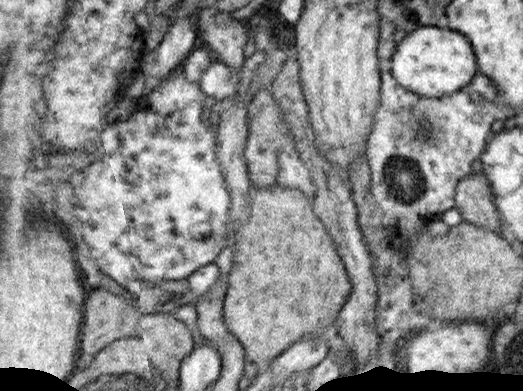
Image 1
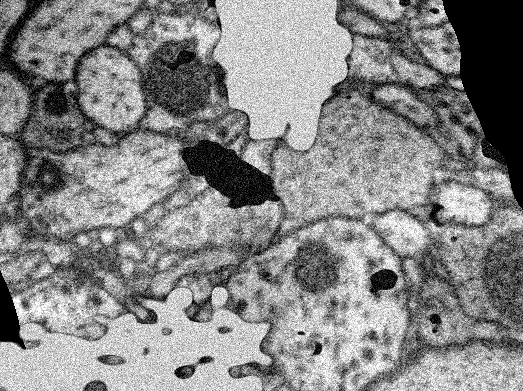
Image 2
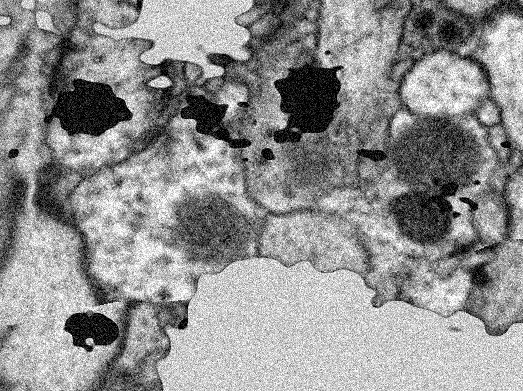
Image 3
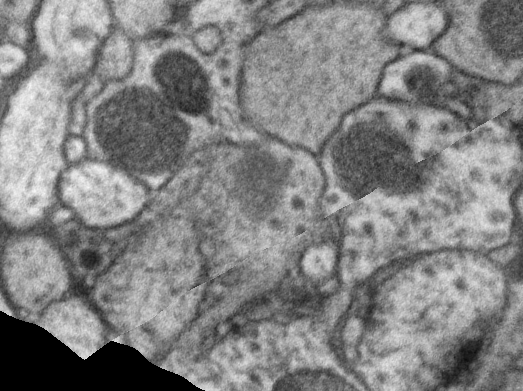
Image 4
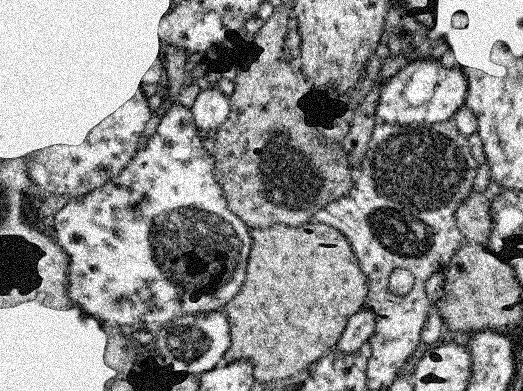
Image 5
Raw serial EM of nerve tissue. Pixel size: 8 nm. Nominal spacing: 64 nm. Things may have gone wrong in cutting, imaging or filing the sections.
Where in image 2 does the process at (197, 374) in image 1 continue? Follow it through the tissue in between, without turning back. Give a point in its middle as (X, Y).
(452, 199)

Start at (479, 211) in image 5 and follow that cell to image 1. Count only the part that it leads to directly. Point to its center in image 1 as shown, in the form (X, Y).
(476, 203)

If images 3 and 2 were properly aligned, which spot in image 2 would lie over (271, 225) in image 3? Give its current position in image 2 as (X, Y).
(295, 212)

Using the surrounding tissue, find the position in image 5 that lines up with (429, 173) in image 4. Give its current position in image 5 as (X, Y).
(155, 243)

